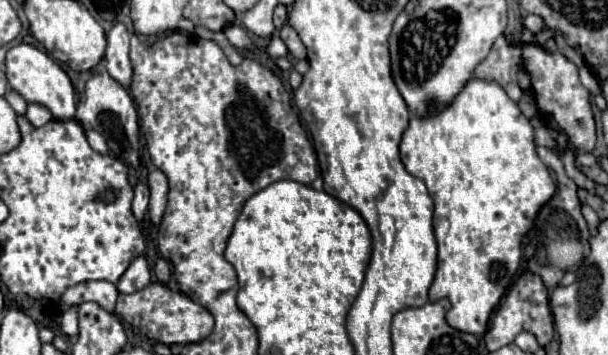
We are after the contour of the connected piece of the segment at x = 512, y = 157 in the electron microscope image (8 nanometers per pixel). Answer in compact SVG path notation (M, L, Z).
M471 78L465 88L461 90L461 94L451 102L451 106L431 118L411 118L409 128L403 134L401 140L401 160L403 166L407 168L409 174L421 178L435 202L435 214L433 214L433 228L435 228L435 238L437 238L437 246L439 246L439 260L437 260L437 272L435 272L435 280L429 288L429 300L437 302L439 298L449 298L451 302L451 310L447 312L447 324L451 328L457 328L461 332L469 332L475 336L485 334L489 318L493 308L499 304L499 300L505 296L505 292L509 290L509 284L513 282L513 276L521 264L521 238L523 234L527 234L531 229L534 219L537 216L541 206L553 196L555 192L555 182L547 170L547 166L539 160L537 152L535 152L535 142L533 142L533 126L531 122L521 114L519 106L505 94L505 90L495 84L495 82L485 82L485 80L475 80Z

